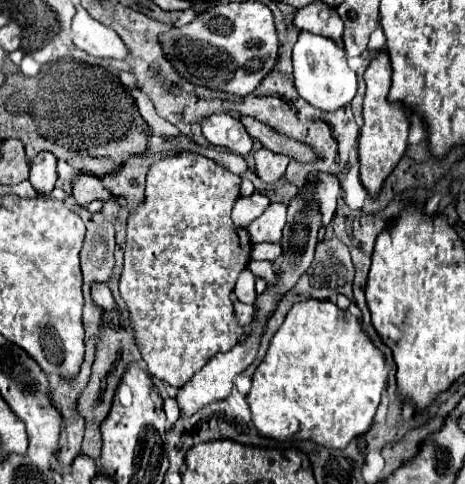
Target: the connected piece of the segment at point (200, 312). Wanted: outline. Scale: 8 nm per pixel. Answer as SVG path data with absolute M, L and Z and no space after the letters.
M193 152L161 158L147 174L145 202L127 220L125 266L119 292L129 308L129 320L149 374L171 386L189 382L211 356L233 348L243 334L229 300L239 272L251 260L251 242L245 230L231 222L231 208L239 198L239 184L239 176Z

